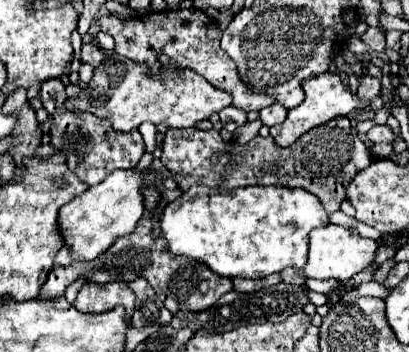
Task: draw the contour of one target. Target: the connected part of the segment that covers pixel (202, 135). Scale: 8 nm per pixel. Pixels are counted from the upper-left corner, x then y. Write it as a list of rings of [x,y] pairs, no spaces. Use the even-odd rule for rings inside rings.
[[[336,118],[312,128],[312,132],[306,132],[288,148],[272,142],[270,136],[256,136],[246,144],[238,144],[234,140],[224,142],[216,130],[168,130],[160,160],[184,192],[192,184],[206,184],[222,190],[250,184],[304,188],[324,204],[328,214],[332,214],[340,210],[350,180],[372,164],[372,154],[352,130],[350,120]]]

